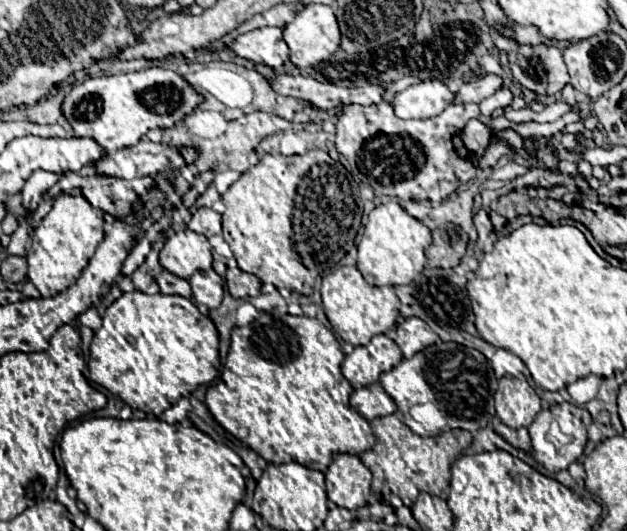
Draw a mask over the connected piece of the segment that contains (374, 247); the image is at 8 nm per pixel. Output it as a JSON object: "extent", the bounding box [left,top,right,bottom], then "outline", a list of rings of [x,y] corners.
{"extent":[358,202,430,286],"outline":[[[398,202],[380,204],[370,212],[362,240],[358,244],[358,270],[362,270],[362,276],[366,282],[370,282],[370,286],[410,284],[426,266],[424,250],[430,246],[430,242],[430,230],[402,210]]]}

